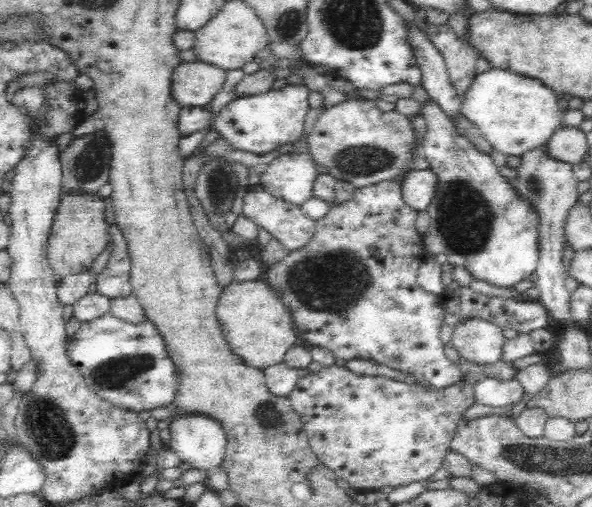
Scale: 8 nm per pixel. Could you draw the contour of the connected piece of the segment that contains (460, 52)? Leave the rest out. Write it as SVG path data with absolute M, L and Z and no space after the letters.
M427 24L427 34L445 60L452 89L462 97L475 78L480 56L448 24Z

